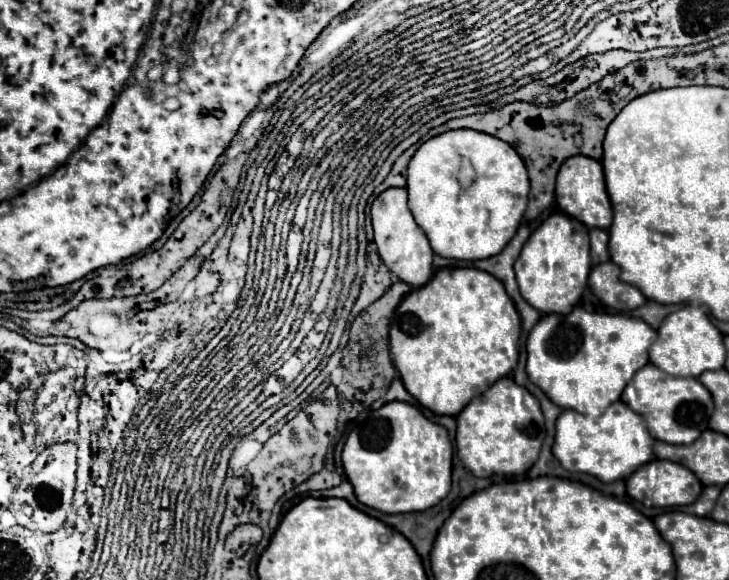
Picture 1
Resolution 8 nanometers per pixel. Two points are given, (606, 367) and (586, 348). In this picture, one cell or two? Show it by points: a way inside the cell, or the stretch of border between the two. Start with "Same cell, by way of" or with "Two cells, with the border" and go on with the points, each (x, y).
Same cell, by way of (600, 373)

